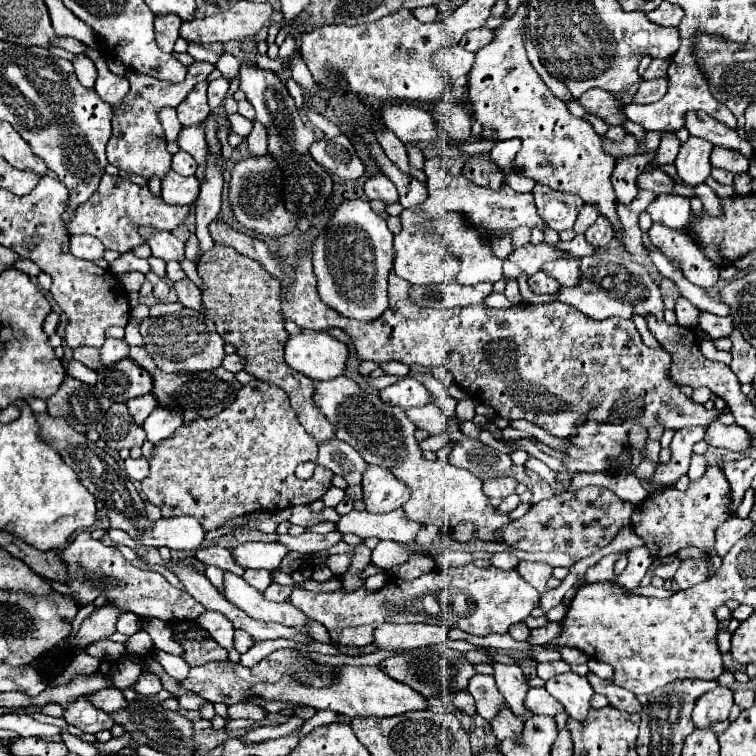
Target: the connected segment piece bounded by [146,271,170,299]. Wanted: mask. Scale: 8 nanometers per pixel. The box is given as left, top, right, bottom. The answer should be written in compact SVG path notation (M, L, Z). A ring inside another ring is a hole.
M152 271L146 275L146 281L150 281L152 285L154 285L154 297L158 297L158 299L164 299L166 295L168 295L168 291L170 291L170 287L168 287L168 281L166 279L160 279L160 277L156 277Z

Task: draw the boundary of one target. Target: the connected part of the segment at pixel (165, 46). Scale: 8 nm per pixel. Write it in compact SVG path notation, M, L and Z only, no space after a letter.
M166 15L166 17L156 17L154 21L154 33L156 33L156 43L164 53L172 53L176 39L180 37L180 17Z

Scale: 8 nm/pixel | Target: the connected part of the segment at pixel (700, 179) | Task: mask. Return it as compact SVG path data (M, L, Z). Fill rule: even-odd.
M690 137L680 147L680 153L674 165L680 181L686 187L698 187L710 177L710 171L712 171L710 153L712 153L712 145L700 137Z

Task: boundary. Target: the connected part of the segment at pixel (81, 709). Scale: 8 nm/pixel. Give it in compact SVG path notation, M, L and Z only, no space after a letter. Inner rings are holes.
M86 697L76 699L68 709L64 709L64 719L82 733L98 733L114 727L114 721L108 717L108 713L96 709Z

